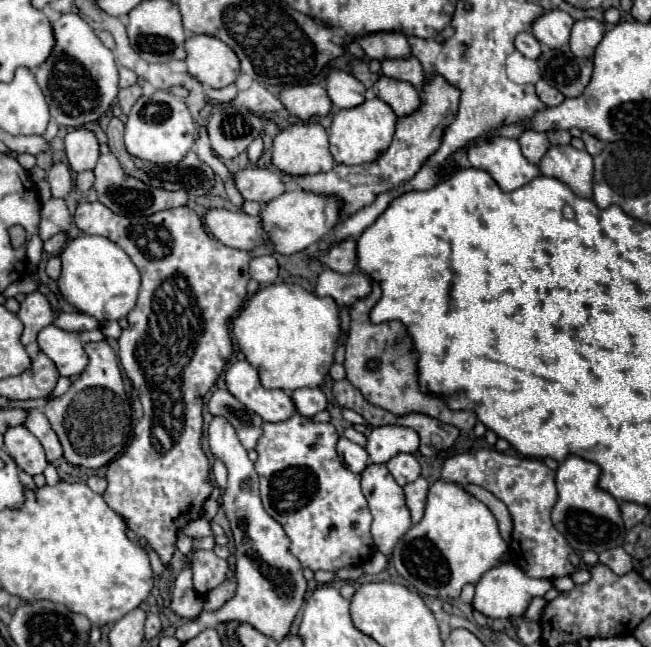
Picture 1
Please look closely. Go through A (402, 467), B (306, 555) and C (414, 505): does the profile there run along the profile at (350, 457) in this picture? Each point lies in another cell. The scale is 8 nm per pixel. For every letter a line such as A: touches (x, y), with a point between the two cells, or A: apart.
A: apart
B: touches (342, 460)
C: apart

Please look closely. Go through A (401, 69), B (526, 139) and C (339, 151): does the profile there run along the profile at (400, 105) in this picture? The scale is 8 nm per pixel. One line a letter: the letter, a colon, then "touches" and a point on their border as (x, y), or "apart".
A: touches (400, 79)
B: apart
C: touches (386, 102)

